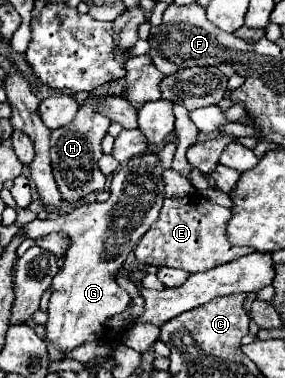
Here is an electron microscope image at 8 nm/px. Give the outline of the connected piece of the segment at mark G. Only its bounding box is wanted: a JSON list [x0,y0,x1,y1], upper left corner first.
[19,153,163,359]

